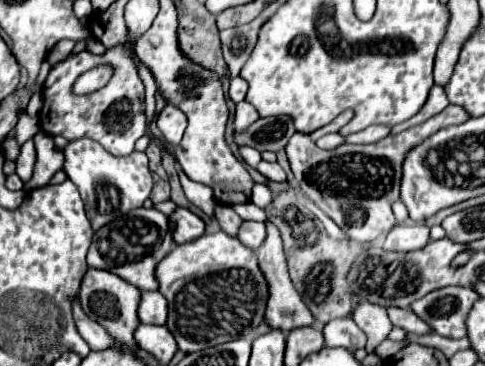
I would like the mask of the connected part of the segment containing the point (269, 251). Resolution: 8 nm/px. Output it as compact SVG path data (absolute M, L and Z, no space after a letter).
M266 222L266 228L268 228L268 236L266 236L266 242L262 244L262 250L258 250L258 264L262 268L262 274L268 282L268 290L270 290L270 296L268 296L268 304L266 304L266 314L264 314L264 322L274 328L274 330L282 330L282 332L290 332L294 328L302 328L302 326L312 326L314 324L314 316L310 314L308 306L302 302L300 294L296 292L290 276L288 276L288 264L286 264L286 256L284 256L284 250L282 250L282 238L276 230L274 224Z

